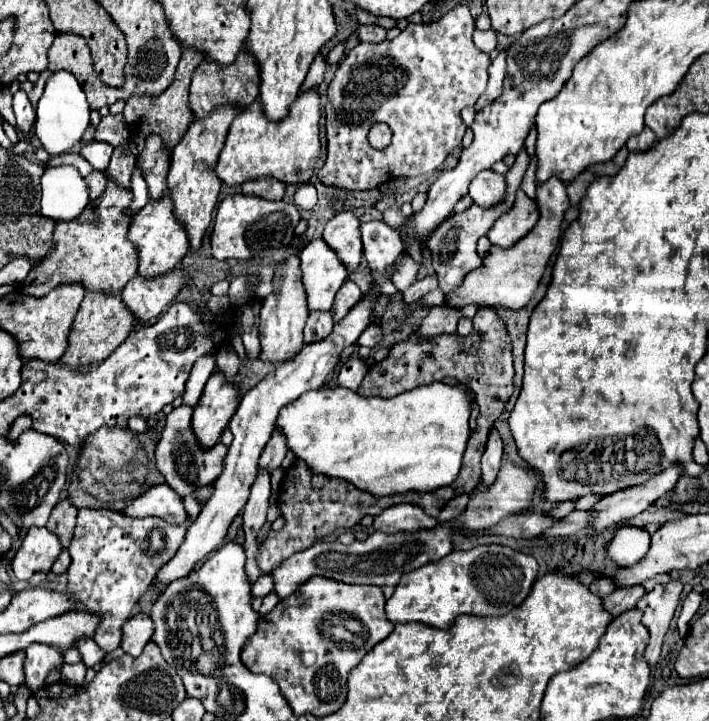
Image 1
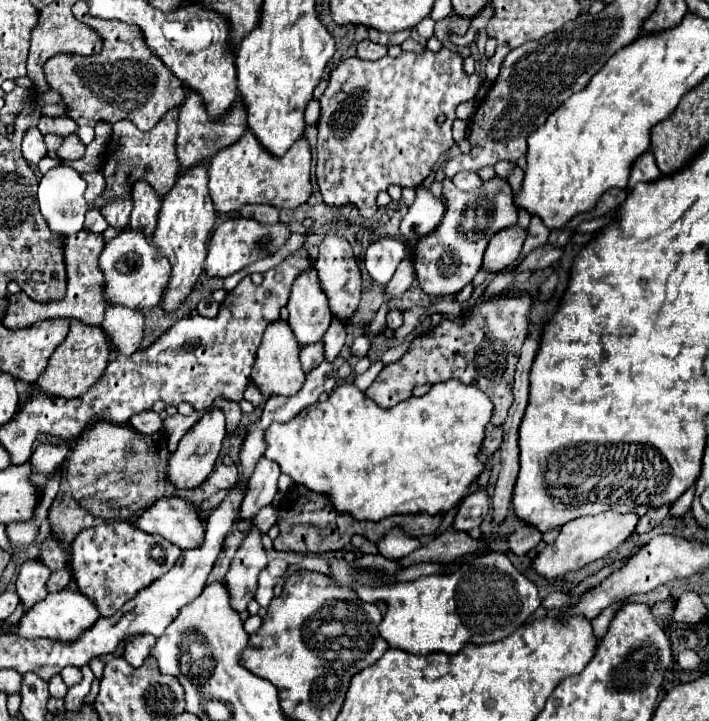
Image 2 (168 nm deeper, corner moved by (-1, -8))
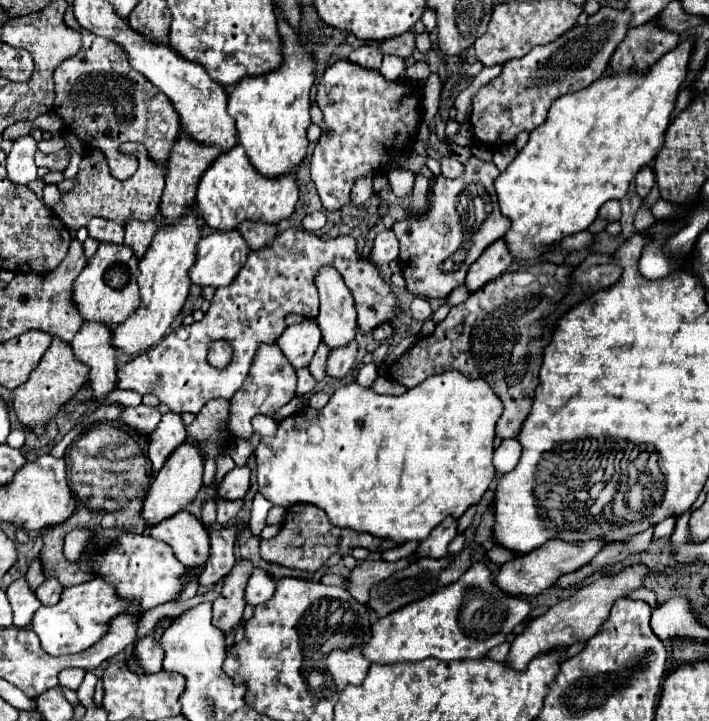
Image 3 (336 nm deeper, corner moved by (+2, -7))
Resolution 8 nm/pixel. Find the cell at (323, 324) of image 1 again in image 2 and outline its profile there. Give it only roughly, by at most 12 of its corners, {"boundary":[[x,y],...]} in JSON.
{"boundary":[[322,343],[304,347],[300,363],[304,373],[324,361]]}

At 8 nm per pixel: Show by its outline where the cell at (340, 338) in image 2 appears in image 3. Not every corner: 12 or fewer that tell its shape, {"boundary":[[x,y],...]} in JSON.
{"boundary":[[319,344],[313,360],[311,374],[315,380],[327,376],[329,346]]}

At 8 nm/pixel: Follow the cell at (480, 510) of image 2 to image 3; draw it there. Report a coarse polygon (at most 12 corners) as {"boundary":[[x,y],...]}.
{"boundary":[[443,520],[417,548],[441,558],[457,536],[457,520]]}

